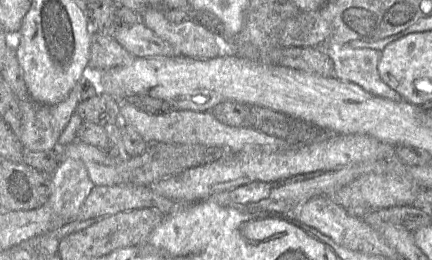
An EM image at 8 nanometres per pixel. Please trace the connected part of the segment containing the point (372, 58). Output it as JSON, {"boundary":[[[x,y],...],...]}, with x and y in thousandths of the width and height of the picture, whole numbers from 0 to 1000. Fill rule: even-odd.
{"boundary":[[[773,169],[752,196],[771,235],[773,296],[826,323],[861,365],[910,388],[933,385],[877,292],[882,200],[854,185],[817,185],[808,169]]]}

